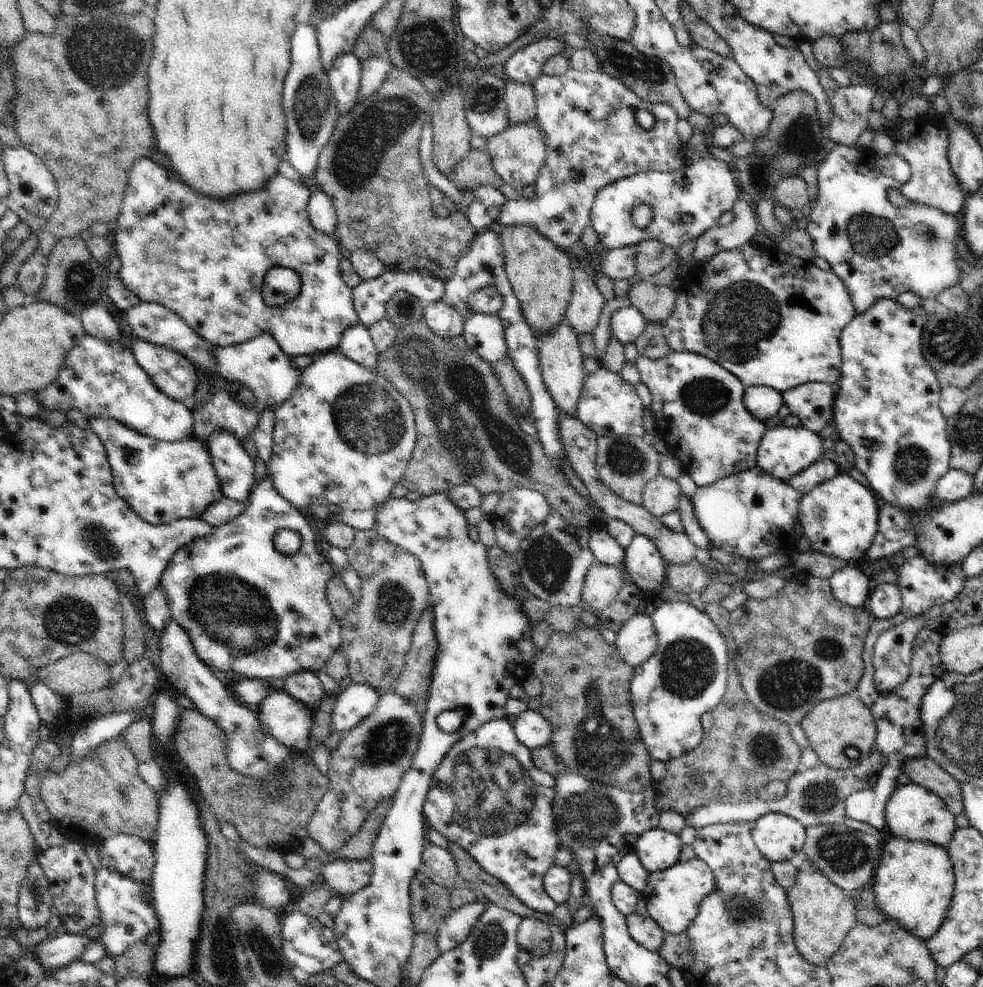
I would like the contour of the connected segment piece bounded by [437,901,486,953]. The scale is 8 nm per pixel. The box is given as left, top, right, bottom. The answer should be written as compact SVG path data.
M478 901L451 910L438 927L438 950L445 953L460 946L468 938L480 916L484 914L484 910L486 906Z

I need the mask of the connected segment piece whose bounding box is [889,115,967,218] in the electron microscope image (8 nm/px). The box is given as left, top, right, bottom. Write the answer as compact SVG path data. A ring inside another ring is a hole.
M929 115L902 119L898 132L894 130L889 136L894 141L895 153L902 156L911 168L910 180L899 188L900 192L910 201L939 208L948 216L961 217L967 198L948 160L950 134L946 126Z

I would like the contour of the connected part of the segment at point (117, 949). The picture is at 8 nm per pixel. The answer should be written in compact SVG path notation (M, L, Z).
M101 867L95 871L96 876L96 902L98 902L98 910L100 910L100 918L102 918L101 926L104 926L104 932L98 938L100 944L104 944L107 956L120 956L124 950L136 944L136 942L144 943L144 940L152 934L159 933L160 922L156 918L156 909L152 906L152 887L144 882L134 882L132 878L116 872L116 870L108 870Z

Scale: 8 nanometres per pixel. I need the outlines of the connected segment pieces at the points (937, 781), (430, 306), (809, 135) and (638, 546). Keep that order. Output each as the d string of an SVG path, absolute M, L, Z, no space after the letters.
M912 758L904 762L902 773L908 774L912 783L919 784L942 798L952 814L964 814L961 782L948 774L933 758Z
M440 299L424 305L423 319L434 334L452 338L462 334L466 318Z
M792 90L778 98L773 106L774 114L768 134L755 142L754 154L736 157L736 166L731 166L734 180L740 188L740 200L756 207L764 198L773 198L774 188L780 178L794 177L800 168L819 166L828 153L837 145L821 129L817 117L816 100L806 90Z
M636 534L625 550L622 563L626 580L633 582L644 594L650 591L650 594L657 595L666 586L664 560L653 540Z

